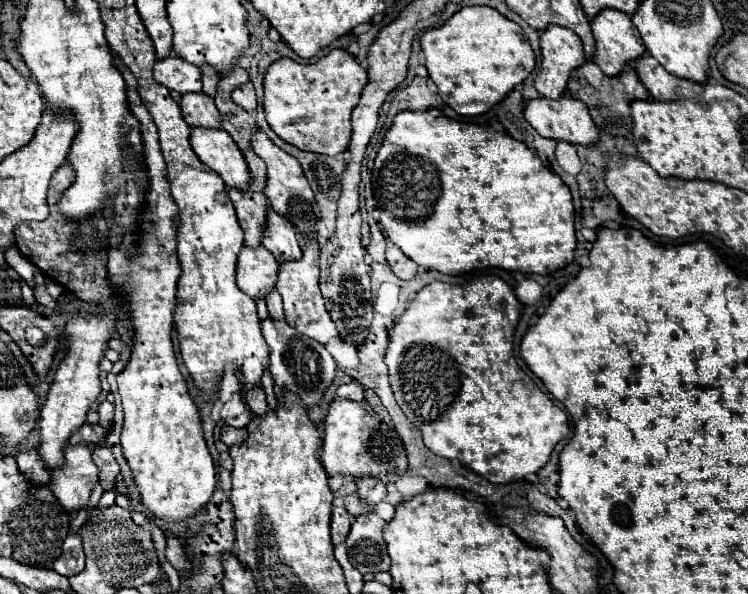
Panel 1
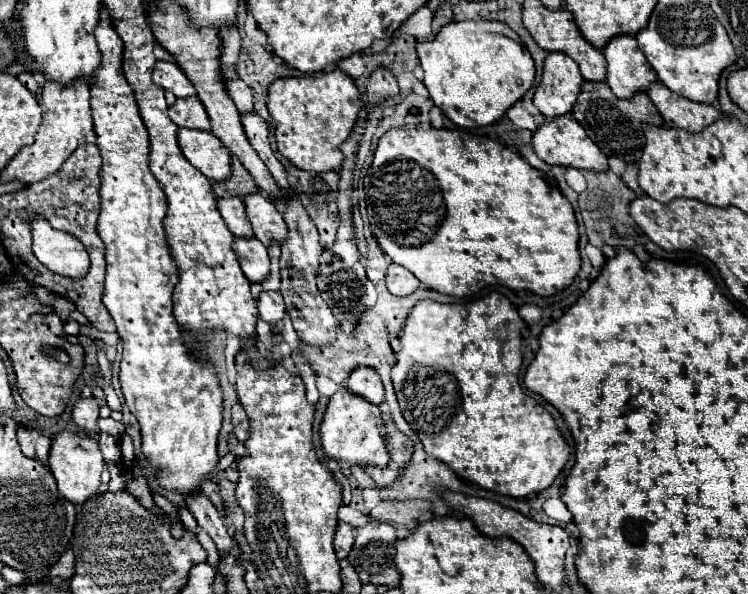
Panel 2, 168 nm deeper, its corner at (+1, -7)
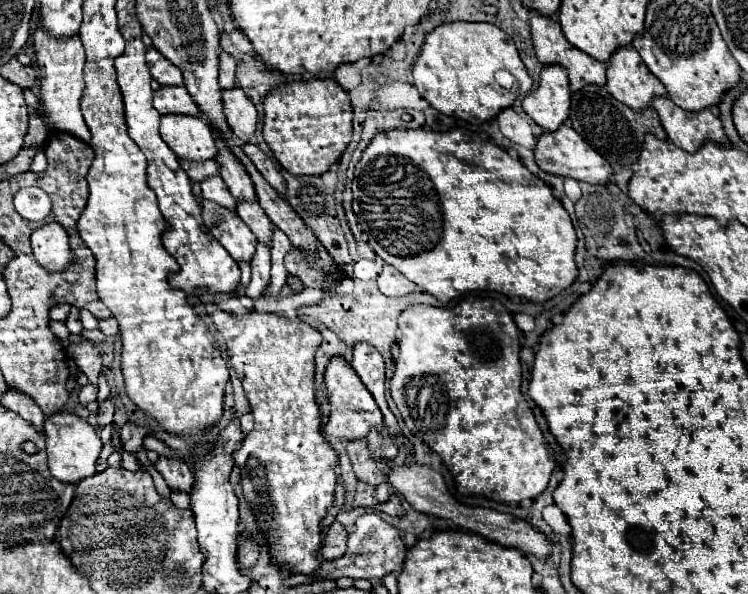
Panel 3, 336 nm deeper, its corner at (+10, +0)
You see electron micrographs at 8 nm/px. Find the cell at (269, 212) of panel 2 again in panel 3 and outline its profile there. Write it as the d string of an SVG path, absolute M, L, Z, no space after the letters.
M218 139L218 157L216 161L220 161L222 169L220 169L220 177L224 179L224 183L228 185L230 193L234 195L236 201L256 201L256 193L254 193L254 183L248 177L244 165L232 157L230 149L224 145L222 139Z

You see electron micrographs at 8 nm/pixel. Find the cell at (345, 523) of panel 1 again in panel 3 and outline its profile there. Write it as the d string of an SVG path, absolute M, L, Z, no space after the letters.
M334 521L326 533L326 539L324 539L324 545L320 549L320 555L324 559L336 559L336 557L342 557L346 553L346 539L348 539L348 533L344 529L344 525L340 525L338 521Z

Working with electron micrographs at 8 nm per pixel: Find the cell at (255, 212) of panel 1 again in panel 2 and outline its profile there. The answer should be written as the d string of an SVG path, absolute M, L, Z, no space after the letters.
M231 196L231 198L221 198L217 200L217 210L219 214L223 216L227 228L239 236L239 238L249 238L253 236L253 230L251 230L251 222L245 214L245 204L241 198L237 196Z

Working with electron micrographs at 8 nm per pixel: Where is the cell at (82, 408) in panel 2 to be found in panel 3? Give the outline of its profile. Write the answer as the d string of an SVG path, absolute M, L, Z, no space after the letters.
M94 385L80 387L80 393L78 393L78 401L80 401L80 405L86 407L90 401L96 401L96 393L98 393L98 389L96 389Z

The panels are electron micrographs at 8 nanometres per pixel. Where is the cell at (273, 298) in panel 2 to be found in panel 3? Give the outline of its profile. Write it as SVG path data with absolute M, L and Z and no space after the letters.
M258 243L254 259L252 259L252 281L246 287L246 297L258 299L266 293L270 283L270 249L262 243Z

